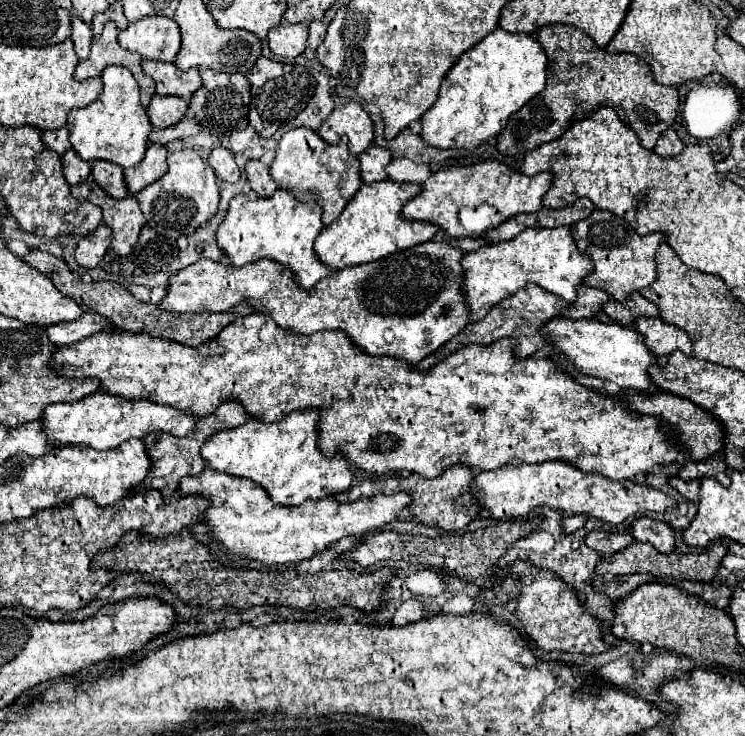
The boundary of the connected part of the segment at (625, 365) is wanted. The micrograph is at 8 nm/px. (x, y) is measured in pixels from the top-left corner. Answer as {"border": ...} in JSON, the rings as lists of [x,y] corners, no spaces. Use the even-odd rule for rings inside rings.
{"border":[[[554,318],[544,326],[554,350],[566,354],[570,362],[584,374],[616,382],[620,388],[632,388],[636,392],[660,392],[662,388],[652,380],[648,368],[658,366],[656,356],[646,348],[642,336],[634,328],[620,324],[604,324],[600,320],[570,320],[570,318]]]}

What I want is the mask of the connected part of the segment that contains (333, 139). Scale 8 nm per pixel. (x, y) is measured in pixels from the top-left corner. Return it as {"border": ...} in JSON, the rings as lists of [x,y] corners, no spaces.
{"border":[[[352,100],[340,108],[334,108],[332,114],[324,120],[318,134],[328,144],[336,144],[342,136],[346,136],[350,152],[360,154],[372,144],[374,124],[366,110]]]}

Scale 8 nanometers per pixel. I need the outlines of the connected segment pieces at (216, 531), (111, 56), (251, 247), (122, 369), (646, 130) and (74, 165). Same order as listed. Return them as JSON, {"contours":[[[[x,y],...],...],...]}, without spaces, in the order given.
{"contours":[[[[206,468],[206,472],[200,472],[198,476],[186,476],[180,482],[178,492],[182,496],[202,494],[210,498],[212,504],[204,512],[204,522],[210,526],[210,534],[220,540],[228,552],[270,566],[302,562],[346,536],[362,536],[378,530],[396,522],[406,504],[410,504],[410,494],[400,492],[394,496],[378,494],[346,504],[340,504],[334,496],[326,496],[322,500],[306,500],[306,504],[294,508],[282,508],[280,504],[274,504],[270,496],[266,496],[266,490],[258,488],[252,480],[226,476],[222,472],[214,472],[212,468]]],[[[106,22],[104,32],[92,40],[92,52],[86,60],[80,60],[80,64],[76,66],[74,78],[76,80],[86,80],[86,78],[94,78],[100,76],[102,70],[106,66],[126,66],[128,70],[132,70],[134,78],[140,84],[140,94],[142,94],[142,106],[146,108],[150,104],[150,98],[154,94],[154,80],[150,80],[150,76],[146,76],[142,72],[142,56],[138,56],[136,52],[124,50],[118,44],[118,28],[114,22]]],[[[276,190],[270,198],[262,198],[256,192],[238,194],[234,200],[230,200],[228,214],[216,232],[218,246],[232,258],[232,266],[244,266],[260,258],[272,258],[288,266],[300,286],[312,288],[318,280],[336,272],[334,268],[326,266],[314,250],[314,240],[322,230],[320,218],[322,208],[318,202],[300,202],[292,196],[292,192]]],[[[254,312],[250,316],[236,318],[214,340],[210,340],[198,348],[188,348],[188,346],[178,344],[174,340],[162,340],[158,336],[146,336],[144,332],[100,332],[100,334],[94,334],[86,340],[80,340],[78,344],[58,348],[54,352],[50,364],[54,366],[54,370],[60,376],[66,376],[66,378],[92,378],[92,376],[100,378],[104,392],[112,392],[112,394],[132,398],[132,400],[134,398],[148,398],[158,404],[170,404],[172,408],[192,410],[196,416],[206,416],[206,414],[214,412],[214,408],[218,408],[218,404],[222,404],[226,400],[240,400],[244,404],[244,408],[248,410],[248,414],[262,418],[264,422],[278,422],[280,414],[288,416],[294,410],[322,408],[320,422],[318,422],[318,430],[320,430],[318,446],[322,448],[322,452],[326,452],[326,456],[332,456],[336,450],[340,450],[354,464],[354,468],[374,472],[374,474],[406,470],[406,472],[418,472],[426,478],[434,478],[434,476],[442,474],[444,468],[448,468],[452,464],[460,464],[460,462],[470,464],[472,468],[478,468],[478,470],[496,470],[496,468],[502,468],[504,464],[518,466],[518,464],[538,464],[538,462],[546,462],[546,460],[566,460],[584,472],[598,472],[598,474],[610,476],[612,480],[634,480],[636,474],[648,474],[656,464],[676,462],[676,458],[682,454],[682,448],[678,448],[678,444],[670,444],[670,440],[666,440],[666,436],[662,436],[662,432],[658,432],[658,420],[654,420],[654,416],[638,416],[638,412],[630,410],[630,406],[620,396],[610,396],[610,394],[596,392],[592,388],[578,384],[570,374],[566,374],[550,358],[528,356],[524,360],[518,360],[518,358],[514,358],[512,346],[514,346],[514,340],[510,340],[510,338],[496,340],[492,346],[464,346],[458,352],[444,358],[434,368],[416,372],[416,368],[410,366],[410,362],[404,362],[402,358],[370,356],[368,352],[360,350],[350,340],[350,336],[346,336],[346,332],[342,332],[342,330],[324,330],[324,332],[310,334],[310,336],[292,334],[290,330],[278,328],[278,324],[272,318],[268,318],[266,314]]],[[[566,24],[542,26],[536,34],[548,56],[548,80],[544,92],[534,96],[516,114],[498,136],[498,150],[514,156],[538,148],[566,132],[574,122],[586,118],[600,106],[612,106],[620,120],[636,130],[644,148],[652,150],[658,136],[674,124],[678,110],[678,88],[656,84],[646,60],[636,54],[610,54],[596,46],[594,40]]],[[[68,150],[62,156],[62,170],[68,180],[68,184],[80,184],[90,176],[90,162],[82,160],[74,150]]]]}

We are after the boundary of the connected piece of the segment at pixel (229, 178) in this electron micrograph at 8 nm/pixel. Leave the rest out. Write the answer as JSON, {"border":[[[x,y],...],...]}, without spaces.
{"border":[[[222,146],[214,148],[210,152],[208,164],[214,168],[214,172],[216,172],[216,176],[220,180],[226,180],[226,182],[238,182],[240,180],[242,172],[240,172],[240,168],[238,168],[238,164],[234,160],[234,152],[232,150],[222,148]]]}

